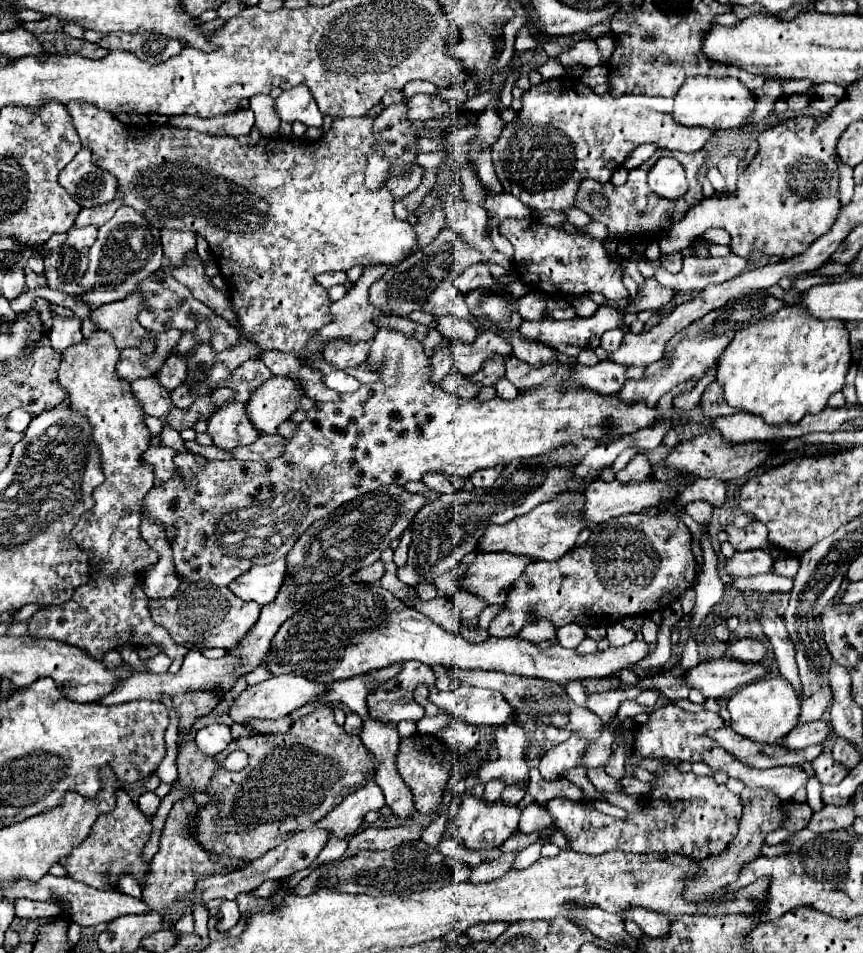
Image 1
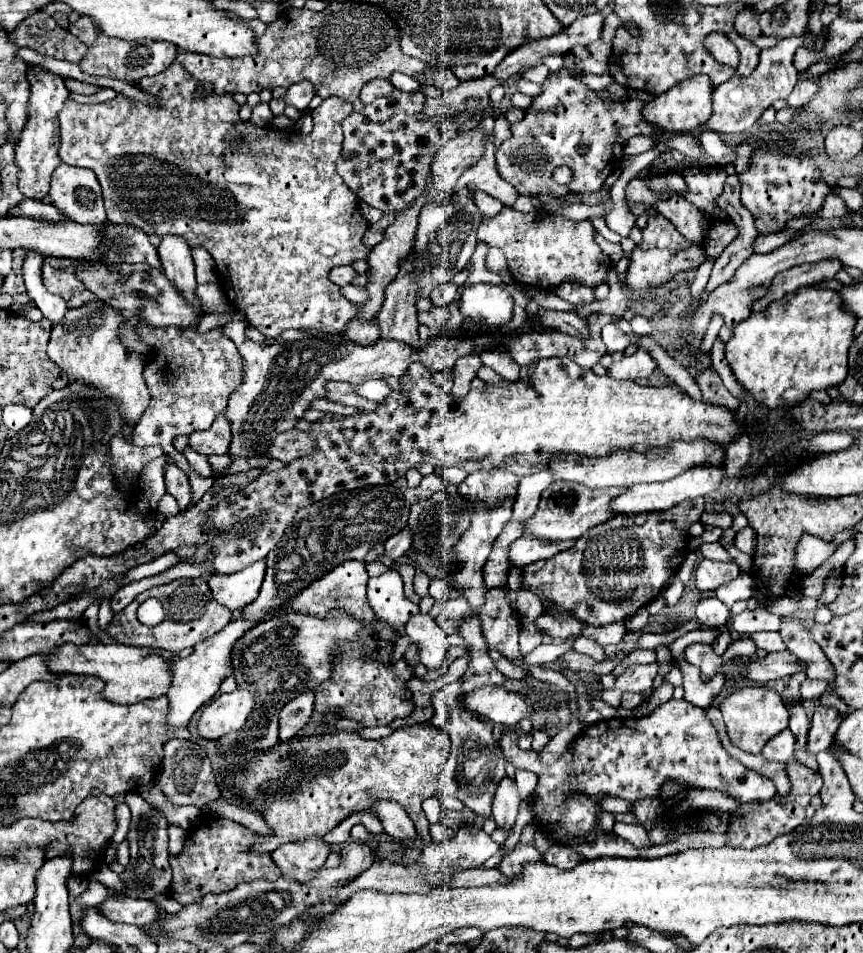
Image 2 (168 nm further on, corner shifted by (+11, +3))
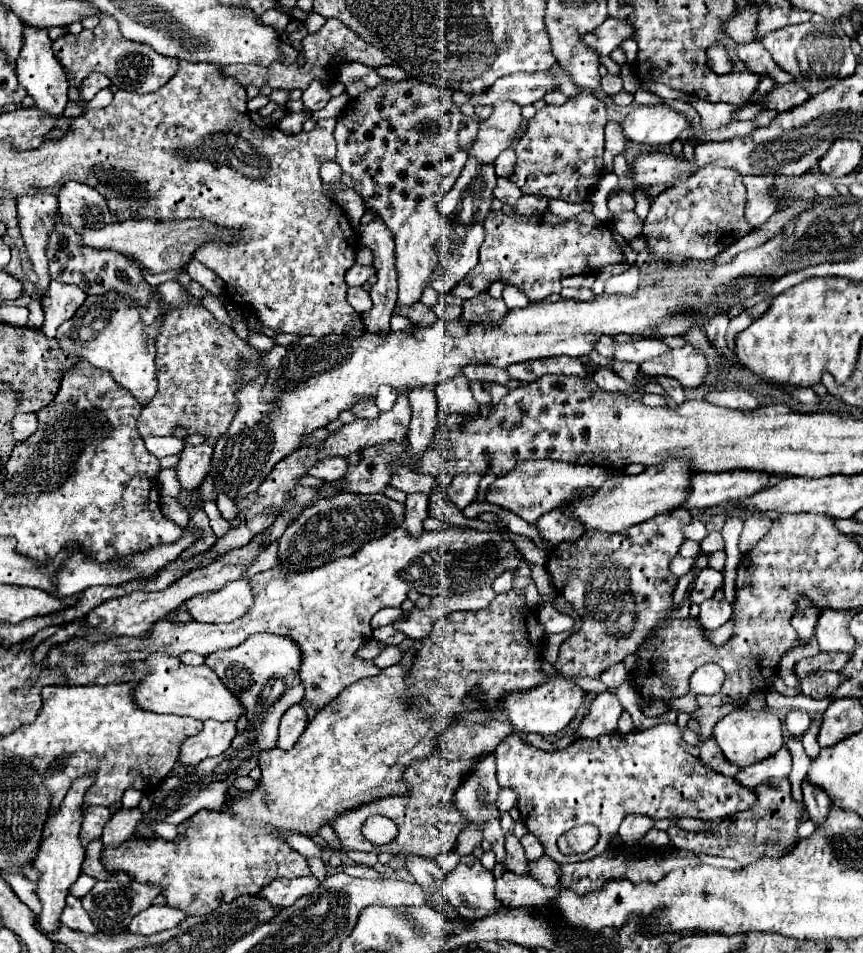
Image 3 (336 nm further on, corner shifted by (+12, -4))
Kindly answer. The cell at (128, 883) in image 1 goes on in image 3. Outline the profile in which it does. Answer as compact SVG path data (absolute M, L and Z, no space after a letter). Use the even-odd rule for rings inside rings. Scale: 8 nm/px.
M126 790L124 796L122 796L122 808L124 810L130 810L130 808L136 808L140 804L140 798L142 798L142 792L138 790Z

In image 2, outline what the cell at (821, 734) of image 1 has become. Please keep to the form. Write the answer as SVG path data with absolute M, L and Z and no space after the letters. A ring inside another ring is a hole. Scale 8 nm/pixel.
M785 729L777 737L773 737L769 745L765 745L761 755L769 763L787 763L787 759L793 757L793 747L795 747L795 737L789 729Z

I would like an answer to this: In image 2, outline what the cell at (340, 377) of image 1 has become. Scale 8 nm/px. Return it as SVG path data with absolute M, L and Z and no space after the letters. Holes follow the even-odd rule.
M371 379L371 381L365 381L365 383L357 385L357 391L359 391L363 397L373 399L373 401L377 401L377 403L385 401L385 399L391 395L391 387L389 387L383 379L375 379L375 381Z

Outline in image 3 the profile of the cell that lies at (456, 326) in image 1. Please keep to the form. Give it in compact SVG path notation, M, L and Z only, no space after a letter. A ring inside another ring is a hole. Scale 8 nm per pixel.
M416 302L412 308L396 308L396 314L406 316L414 326L422 326L422 328L428 328L438 320L436 314L430 308L426 308L422 302Z

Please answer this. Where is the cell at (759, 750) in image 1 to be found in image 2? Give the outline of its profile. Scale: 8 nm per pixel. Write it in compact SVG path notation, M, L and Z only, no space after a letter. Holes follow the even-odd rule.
M817 705L813 721L811 721L807 751L811 755L817 755L819 751L829 749L833 745L833 737L837 733L841 721L843 721L843 717L841 717L841 713L835 707Z

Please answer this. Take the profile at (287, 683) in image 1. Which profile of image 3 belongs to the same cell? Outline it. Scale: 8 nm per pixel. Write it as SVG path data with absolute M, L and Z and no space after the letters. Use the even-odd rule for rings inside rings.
M206 720L204 728L198 736L184 740L184 744L180 748L180 760L184 764L196 766L208 756L218 756L230 746L236 732L238 732L236 720L230 720L230 722Z

